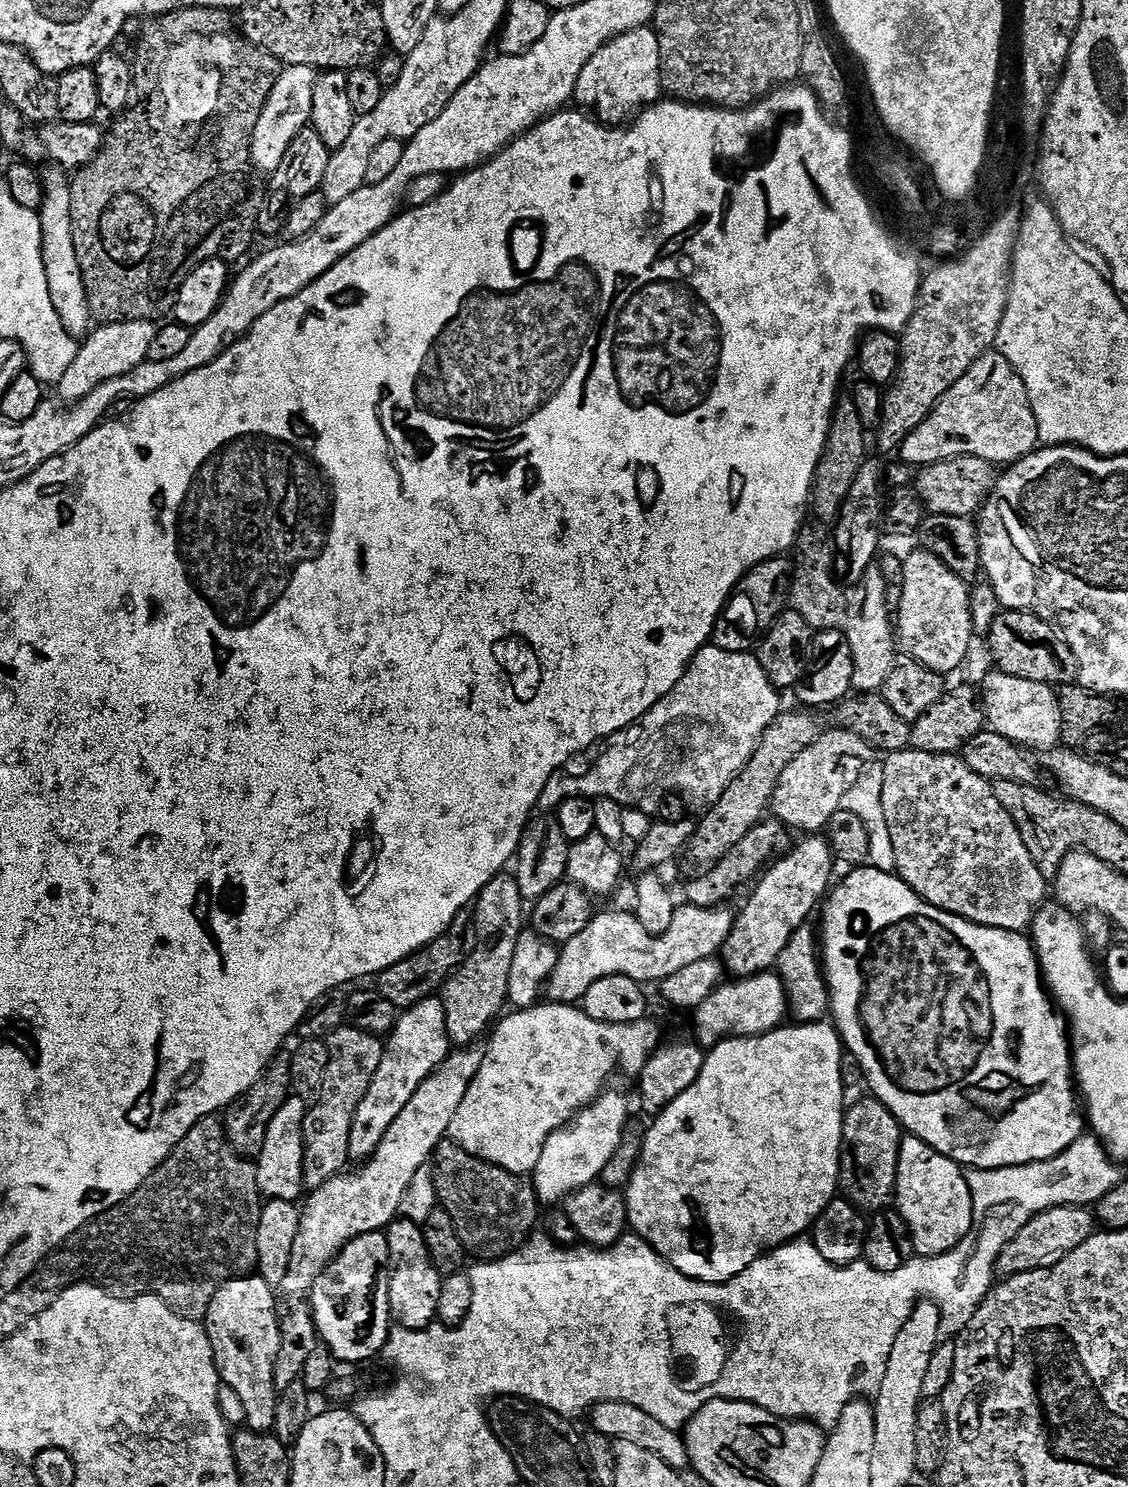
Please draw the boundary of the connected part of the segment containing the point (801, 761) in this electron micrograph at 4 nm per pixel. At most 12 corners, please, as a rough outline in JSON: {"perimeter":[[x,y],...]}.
{"perimeter":[[839,726],[794,758],[772,795],[789,829],[823,833],[873,748]]}

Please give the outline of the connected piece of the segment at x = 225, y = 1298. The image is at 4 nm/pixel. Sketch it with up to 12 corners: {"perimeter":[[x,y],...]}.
{"perimeter":[[259,1274],[217,1288],[202,1321],[245,1425],[271,1433],[280,1322]]}

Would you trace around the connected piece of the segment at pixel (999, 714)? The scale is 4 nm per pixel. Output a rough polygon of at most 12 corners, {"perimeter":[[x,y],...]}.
{"perimeter":[[992,670],[987,727],[1028,750],[1061,743],[1053,685]]}

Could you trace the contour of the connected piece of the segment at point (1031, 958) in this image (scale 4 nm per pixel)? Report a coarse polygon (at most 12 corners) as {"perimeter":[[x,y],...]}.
{"perimeter":[[853,867],[819,909],[871,1095],[965,1169],[1085,1131],[1031,939]]}

